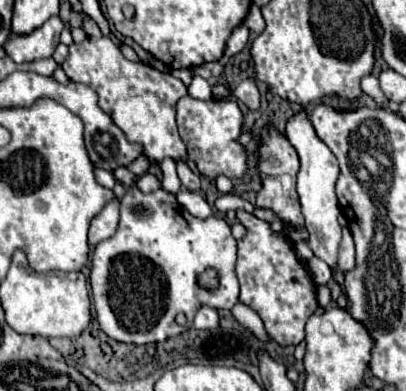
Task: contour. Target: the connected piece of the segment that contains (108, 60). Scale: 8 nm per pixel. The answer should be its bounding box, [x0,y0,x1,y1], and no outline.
[61,33,187,165]

